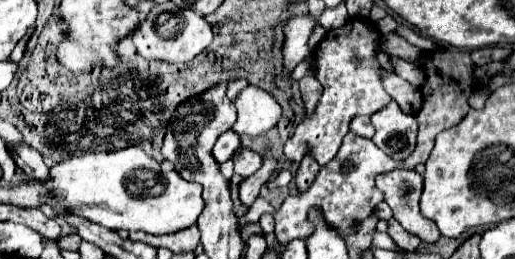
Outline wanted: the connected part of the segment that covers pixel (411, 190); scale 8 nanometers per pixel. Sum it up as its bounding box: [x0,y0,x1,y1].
[375,169,439,243]

